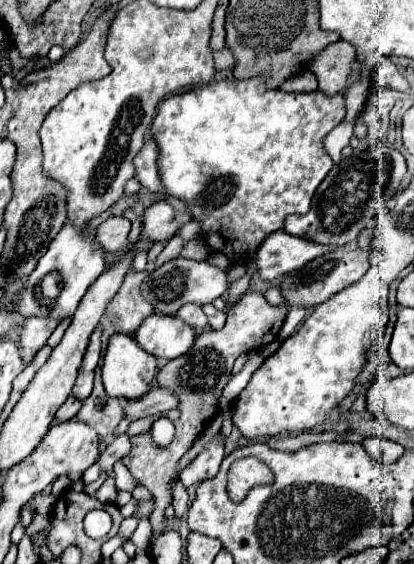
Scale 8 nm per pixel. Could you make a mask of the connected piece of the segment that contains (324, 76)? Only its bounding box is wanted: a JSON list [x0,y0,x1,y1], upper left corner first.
[308,41,356,95]

